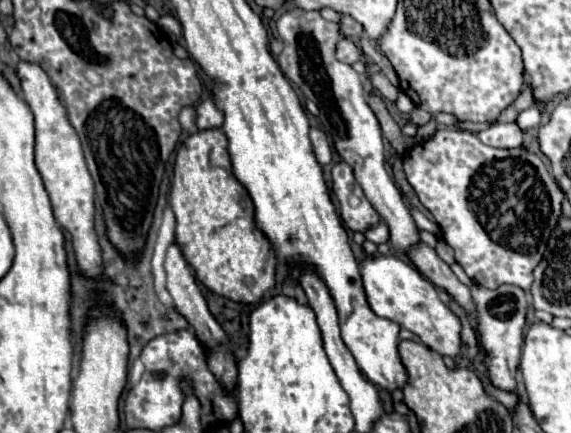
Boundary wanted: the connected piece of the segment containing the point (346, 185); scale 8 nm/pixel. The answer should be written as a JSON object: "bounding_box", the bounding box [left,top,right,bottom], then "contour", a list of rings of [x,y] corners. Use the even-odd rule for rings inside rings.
{"bounding_box":[332,162,380,232],"contour":[[[340,162],[332,168],[332,190],[340,200],[340,216],[350,230],[366,232],[366,228],[380,220],[346,162]]]}

